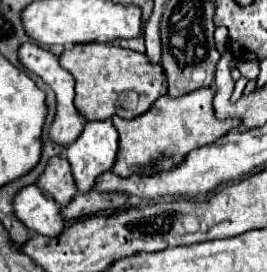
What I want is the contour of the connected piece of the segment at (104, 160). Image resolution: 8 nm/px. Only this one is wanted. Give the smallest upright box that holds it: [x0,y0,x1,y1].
[67,119,119,193]

